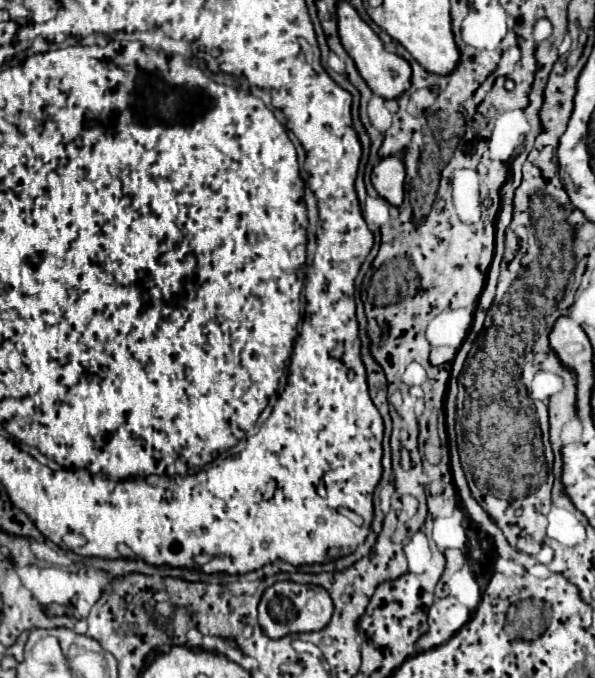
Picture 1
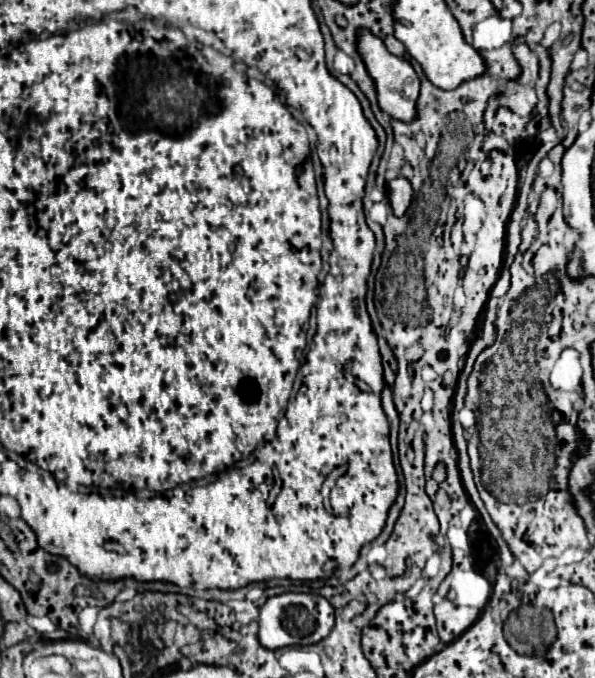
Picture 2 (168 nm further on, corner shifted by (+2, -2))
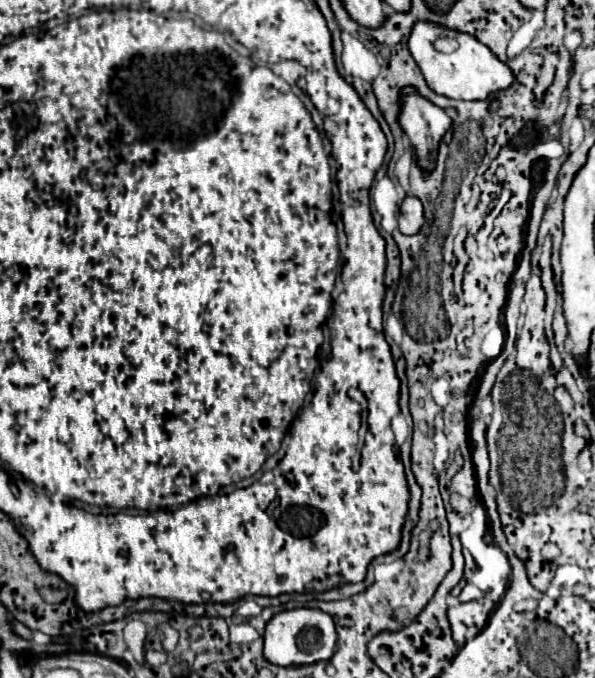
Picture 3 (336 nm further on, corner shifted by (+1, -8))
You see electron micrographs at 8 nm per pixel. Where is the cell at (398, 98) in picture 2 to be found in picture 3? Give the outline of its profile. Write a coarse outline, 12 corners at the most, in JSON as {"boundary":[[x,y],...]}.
{"boundary":[[403,88],[399,122],[417,166],[433,172],[439,142],[453,120]]}

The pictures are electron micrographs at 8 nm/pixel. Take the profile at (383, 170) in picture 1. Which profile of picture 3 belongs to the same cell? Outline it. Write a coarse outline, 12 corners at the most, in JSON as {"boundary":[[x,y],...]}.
{"boundary":[[407,196],[401,204],[399,230],[413,236],[425,224],[421,200]]}

